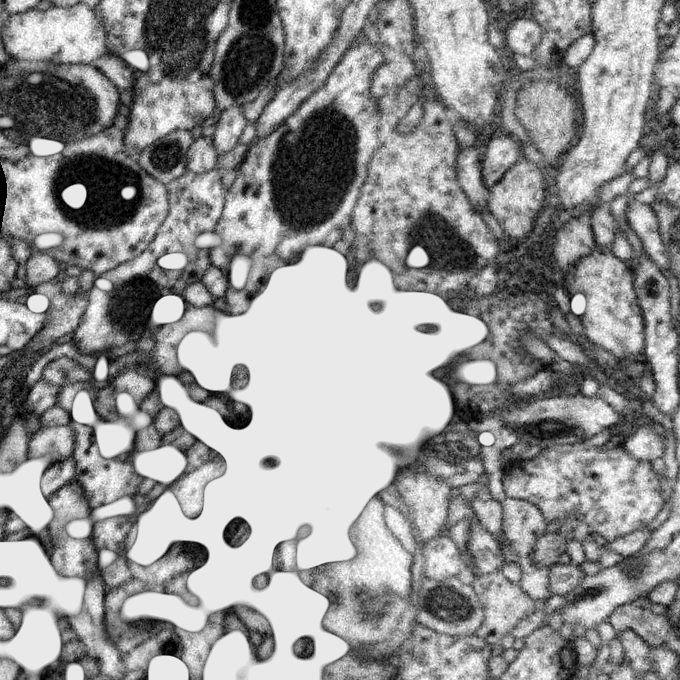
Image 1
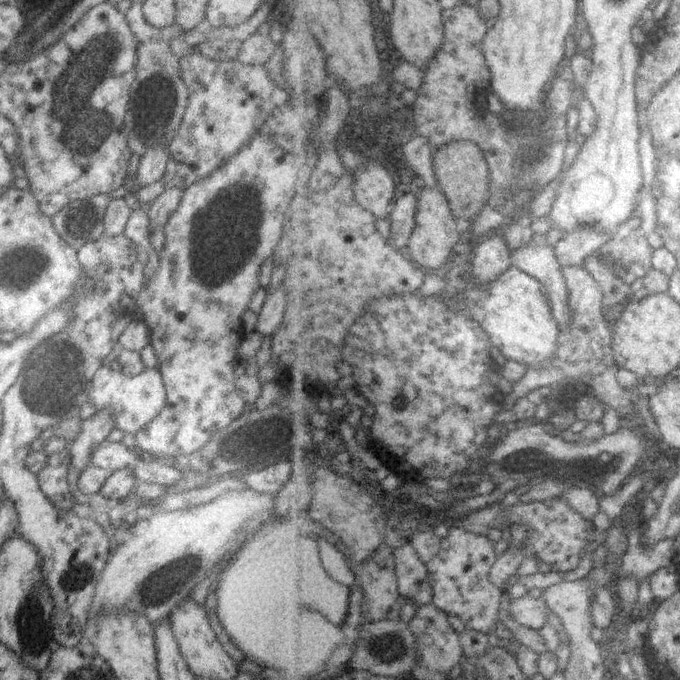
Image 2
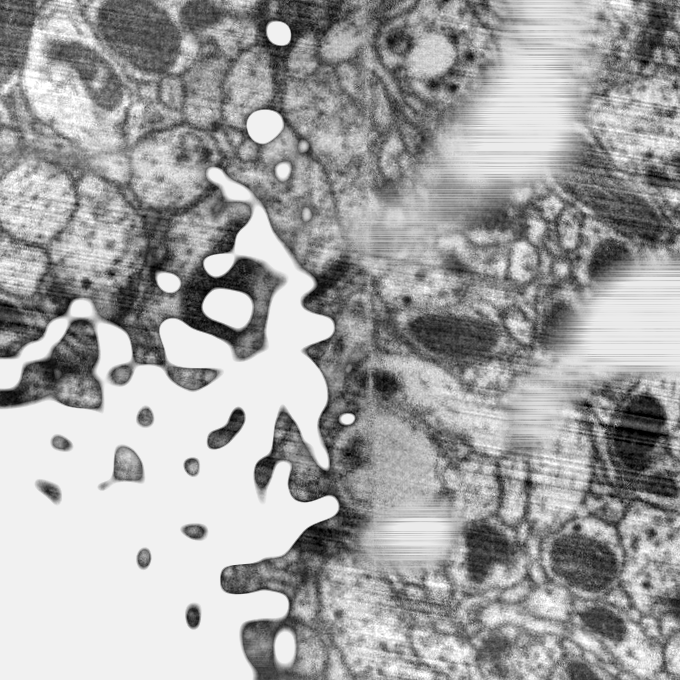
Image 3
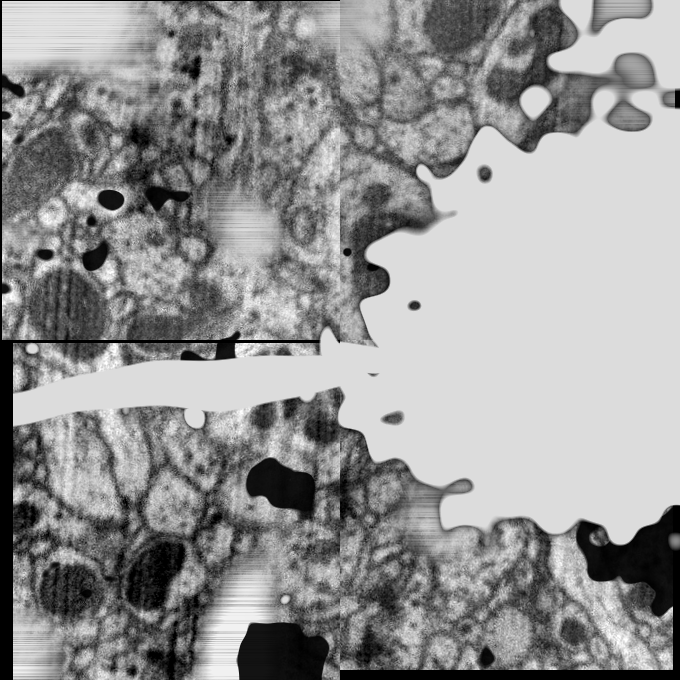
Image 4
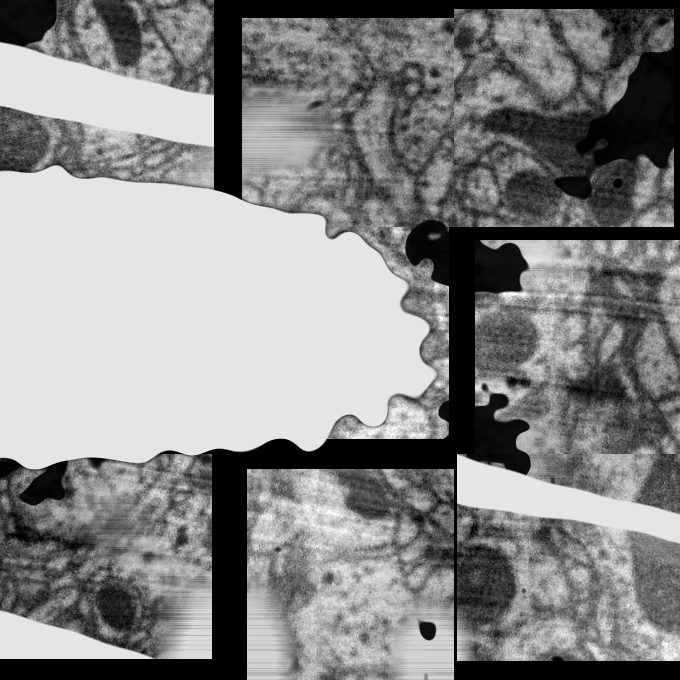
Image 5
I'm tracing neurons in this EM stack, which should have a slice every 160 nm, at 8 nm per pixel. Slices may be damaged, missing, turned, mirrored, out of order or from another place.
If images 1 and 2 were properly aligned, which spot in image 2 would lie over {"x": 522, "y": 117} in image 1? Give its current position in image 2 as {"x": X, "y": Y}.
{"x": 432, "y": 155}

